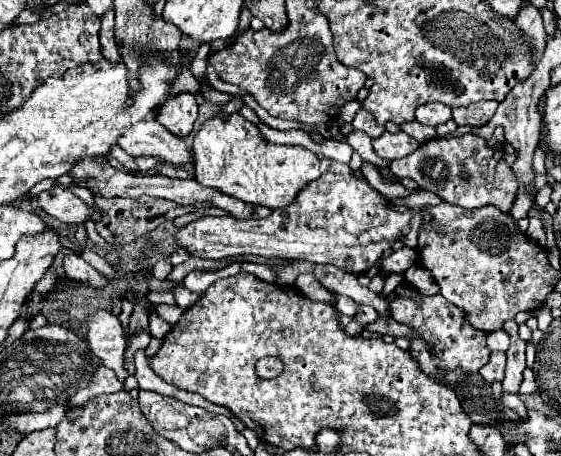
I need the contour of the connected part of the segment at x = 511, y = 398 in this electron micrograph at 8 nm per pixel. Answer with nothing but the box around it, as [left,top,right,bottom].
[502,391,526,417]

